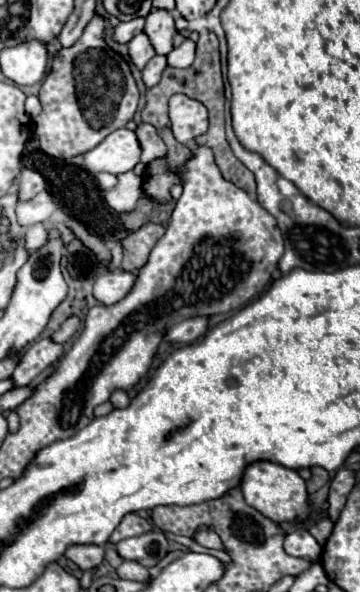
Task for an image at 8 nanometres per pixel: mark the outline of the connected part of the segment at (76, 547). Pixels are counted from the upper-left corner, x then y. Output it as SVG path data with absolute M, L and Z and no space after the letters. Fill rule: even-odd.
M72 544L66 548L64 556L72 562L76 562L82 570L88 570L92 566L100 566L104 558L104 546L96 544Z

